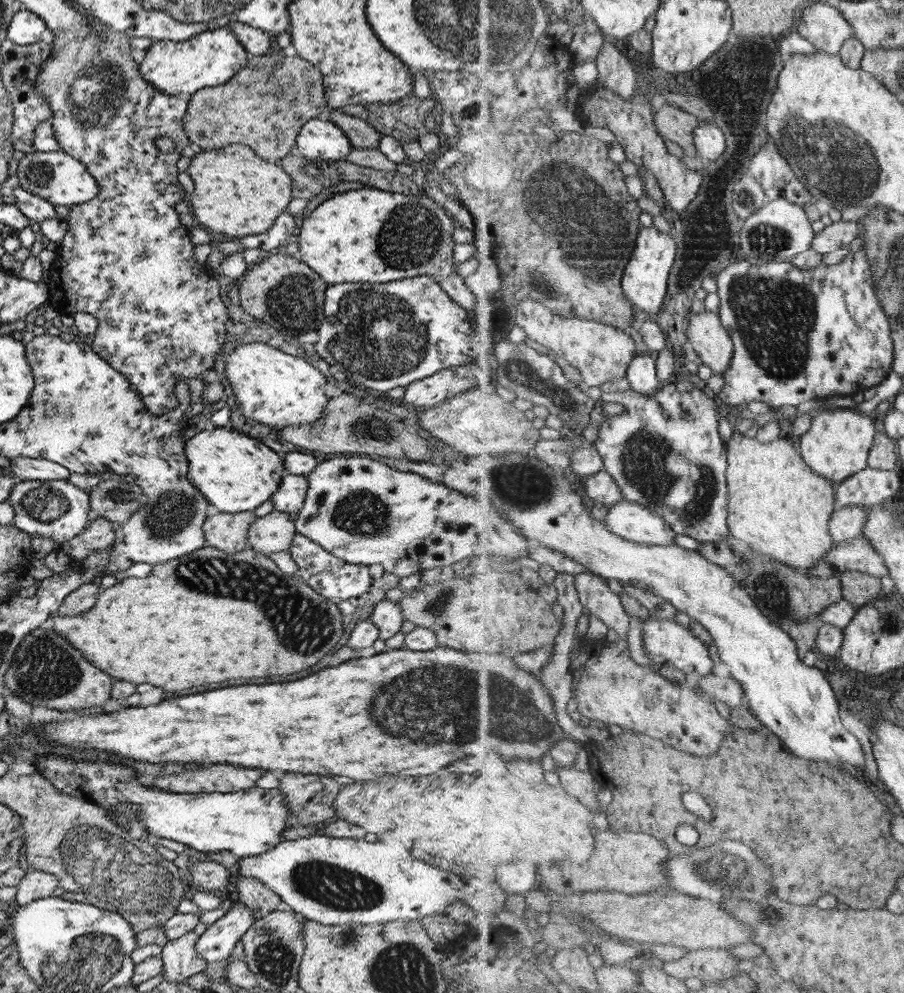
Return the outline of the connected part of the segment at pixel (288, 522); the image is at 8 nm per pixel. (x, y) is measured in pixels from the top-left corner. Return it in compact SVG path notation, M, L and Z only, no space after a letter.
M273 509L249 525L246 540L249 548L267 556L272 552L287 551L296 533L291 516Z

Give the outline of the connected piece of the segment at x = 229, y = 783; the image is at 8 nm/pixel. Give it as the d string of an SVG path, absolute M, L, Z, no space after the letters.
M199 766L183 774L173 774L165 778L155 778L149 787L159 791L183 794L235 793L254 786L261 777L261 770L247 770L235 766Z

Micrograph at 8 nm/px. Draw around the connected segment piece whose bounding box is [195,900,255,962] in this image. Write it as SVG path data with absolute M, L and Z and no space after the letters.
M241 901L230 902L231 910L206 926L196 940L195 950L206 962L224 960L237 940L254 923L251 910Z

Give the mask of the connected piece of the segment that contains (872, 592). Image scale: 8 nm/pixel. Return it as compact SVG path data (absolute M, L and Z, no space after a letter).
M845 571L840 576L844 598L852 602L857 610L885 595L881 580L863 571Z

